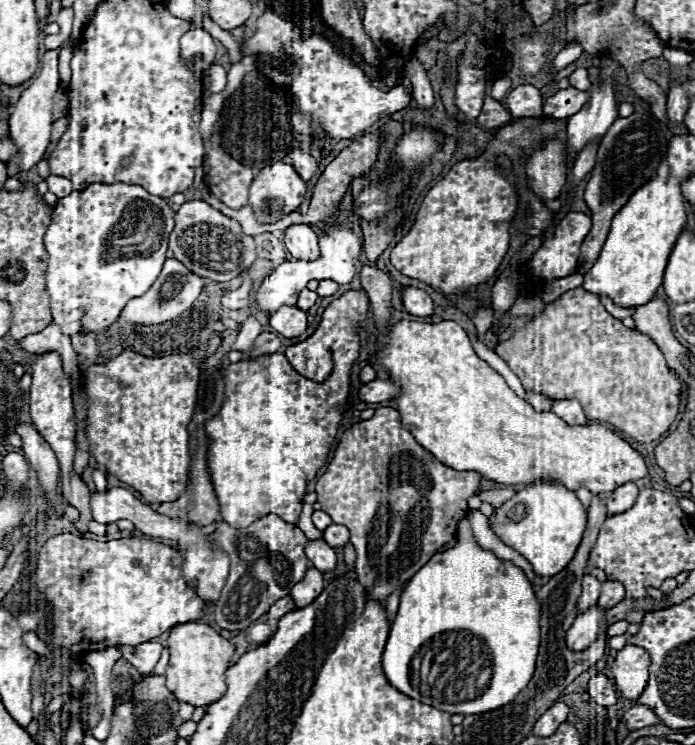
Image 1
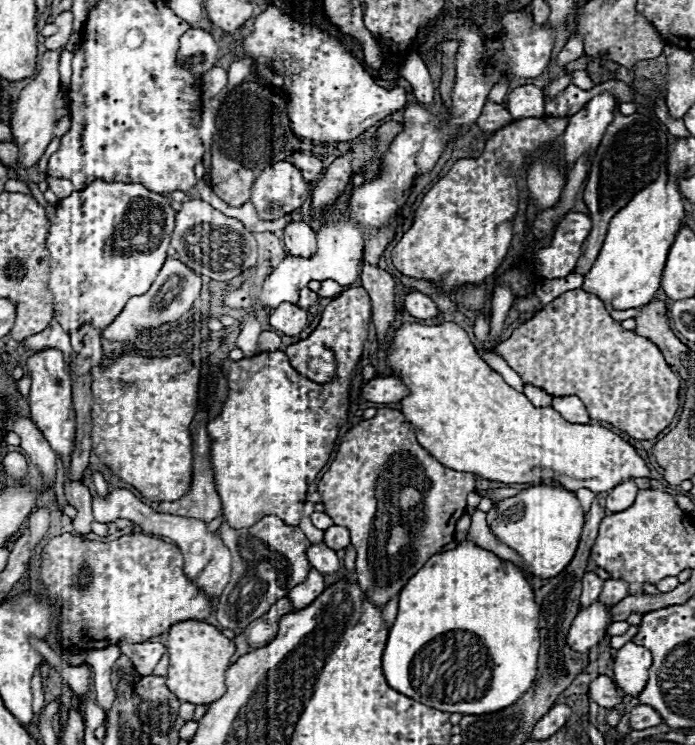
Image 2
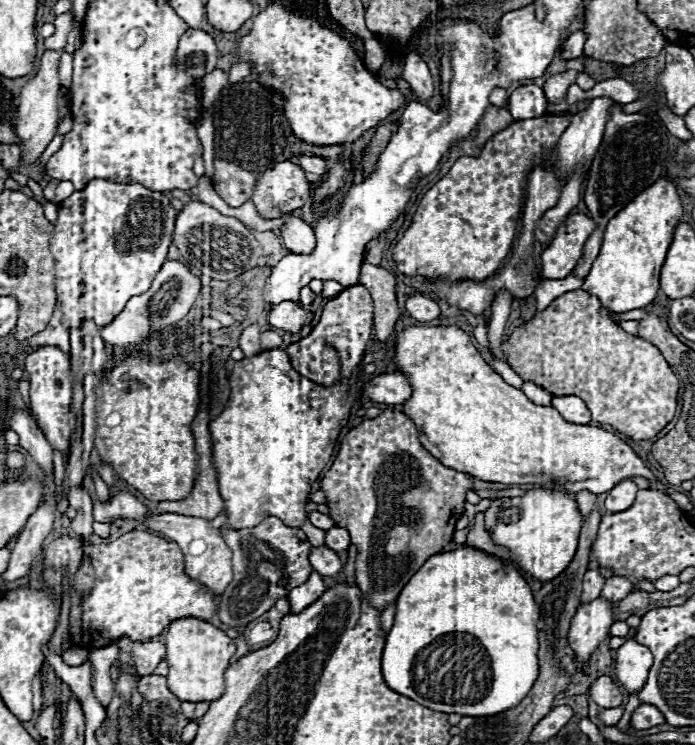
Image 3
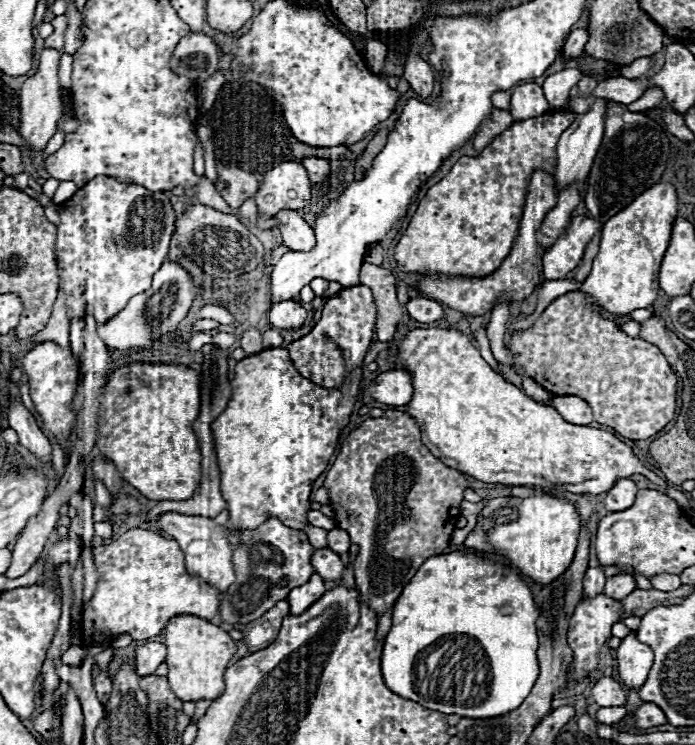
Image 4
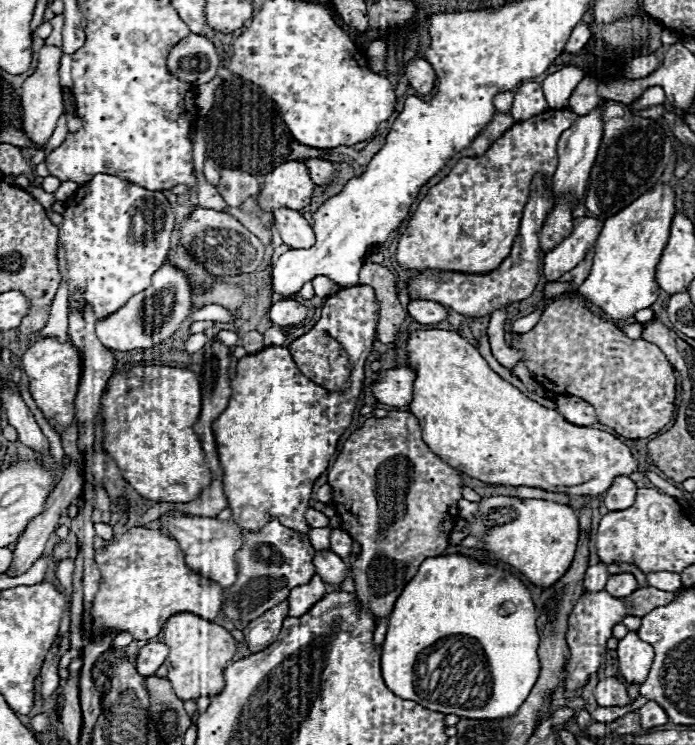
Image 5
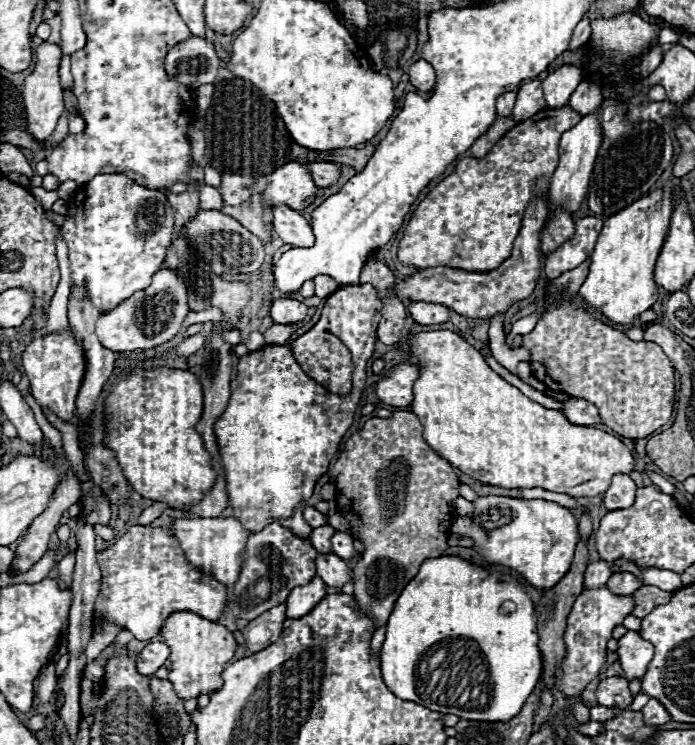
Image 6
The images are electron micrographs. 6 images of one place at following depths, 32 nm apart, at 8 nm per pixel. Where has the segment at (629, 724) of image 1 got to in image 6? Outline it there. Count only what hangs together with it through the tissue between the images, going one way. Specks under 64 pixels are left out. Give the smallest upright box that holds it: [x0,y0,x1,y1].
[640,698,670,726]

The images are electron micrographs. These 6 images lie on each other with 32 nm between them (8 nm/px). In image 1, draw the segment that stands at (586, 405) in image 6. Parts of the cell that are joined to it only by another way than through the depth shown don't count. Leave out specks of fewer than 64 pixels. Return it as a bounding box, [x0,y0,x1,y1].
[552,398,588,424]

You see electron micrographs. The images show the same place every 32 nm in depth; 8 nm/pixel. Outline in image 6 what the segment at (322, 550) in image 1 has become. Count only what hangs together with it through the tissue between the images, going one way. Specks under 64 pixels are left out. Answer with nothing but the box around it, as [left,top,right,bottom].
[316,554,352,588]

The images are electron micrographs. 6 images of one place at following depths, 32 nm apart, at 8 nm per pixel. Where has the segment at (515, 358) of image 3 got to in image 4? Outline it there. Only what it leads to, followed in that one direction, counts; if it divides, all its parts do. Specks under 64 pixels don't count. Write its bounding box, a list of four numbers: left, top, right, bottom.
[506,292,678,440]

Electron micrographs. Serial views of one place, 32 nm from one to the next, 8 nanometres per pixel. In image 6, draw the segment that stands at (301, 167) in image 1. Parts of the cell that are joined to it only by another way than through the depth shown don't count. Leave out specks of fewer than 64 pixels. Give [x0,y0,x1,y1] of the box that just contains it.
[308,160,340,188]

